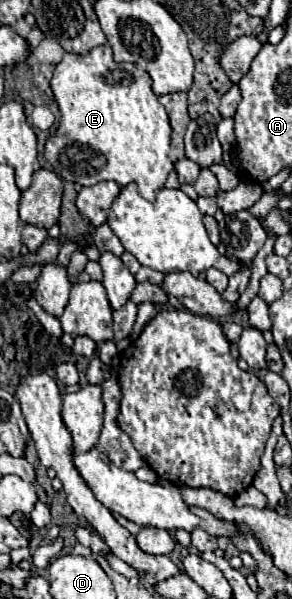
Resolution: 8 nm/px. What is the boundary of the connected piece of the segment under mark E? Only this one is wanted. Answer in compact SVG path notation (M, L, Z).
M109 45L91 49L89 55L65 53L63 61L55 67L51 79L53 95L61 109L61 123L53 137L45 143L45 159L53 165L53 171L63 179L79 185L97 185L103 181L115 181L119 185L129 185L135 181L139 193L153 201L155 193L165 187L167 175L173 169L169 159L171 149L171 127L165 107L157 101L151 89L151 77L147 71L137 69L133 63L115 63Z

